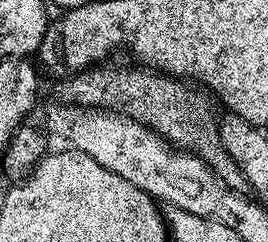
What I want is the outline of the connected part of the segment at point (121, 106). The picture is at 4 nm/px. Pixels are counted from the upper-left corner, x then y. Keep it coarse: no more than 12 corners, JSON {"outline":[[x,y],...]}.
{"outline":[[142,64],[92,66],[58,101],[132,118],[200,158],[233,192],[208,95]]}

